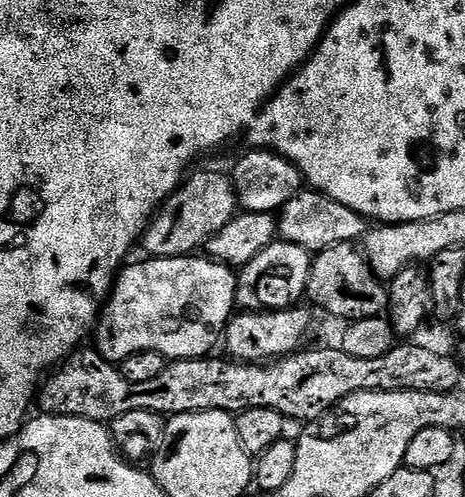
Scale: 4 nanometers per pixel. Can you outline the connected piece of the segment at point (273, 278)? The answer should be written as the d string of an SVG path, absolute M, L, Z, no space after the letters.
M280 239L273 241L240 270L237 279L237 305L245 311L294 308L300 302L297 300L306 296L305 288L312 266L313 257L308 249Z

